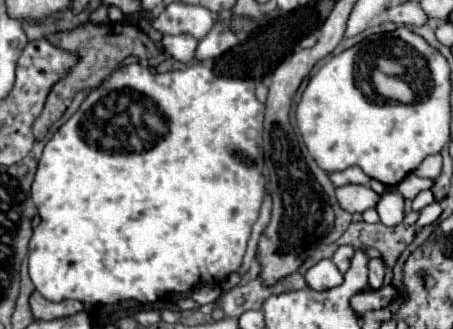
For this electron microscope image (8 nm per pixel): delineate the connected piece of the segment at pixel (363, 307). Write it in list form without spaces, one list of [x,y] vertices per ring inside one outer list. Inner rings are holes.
[[[382,285],[380,289],[364,289],[364,291],[358,291],[352,299],[350,299],[350,307],[356,311],[356,313],[362,313],[362,311],[370,311],[370,309],[382,309],[386,307],[392,299],[396,297],[396,289],[390,287],[390,285]]]

